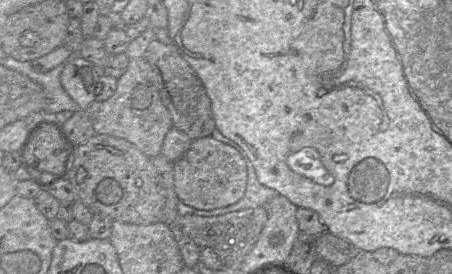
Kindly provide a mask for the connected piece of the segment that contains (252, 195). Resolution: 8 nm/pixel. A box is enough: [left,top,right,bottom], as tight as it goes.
[177,128,278,217]

